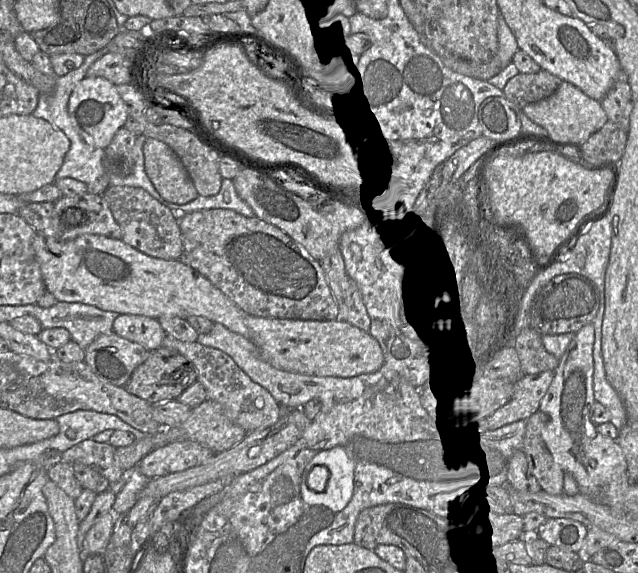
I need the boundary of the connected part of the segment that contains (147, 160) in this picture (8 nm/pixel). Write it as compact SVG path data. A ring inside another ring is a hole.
M147 138L143 153L145 171L166 201L183 205L199 196L181 160L167 144Z

